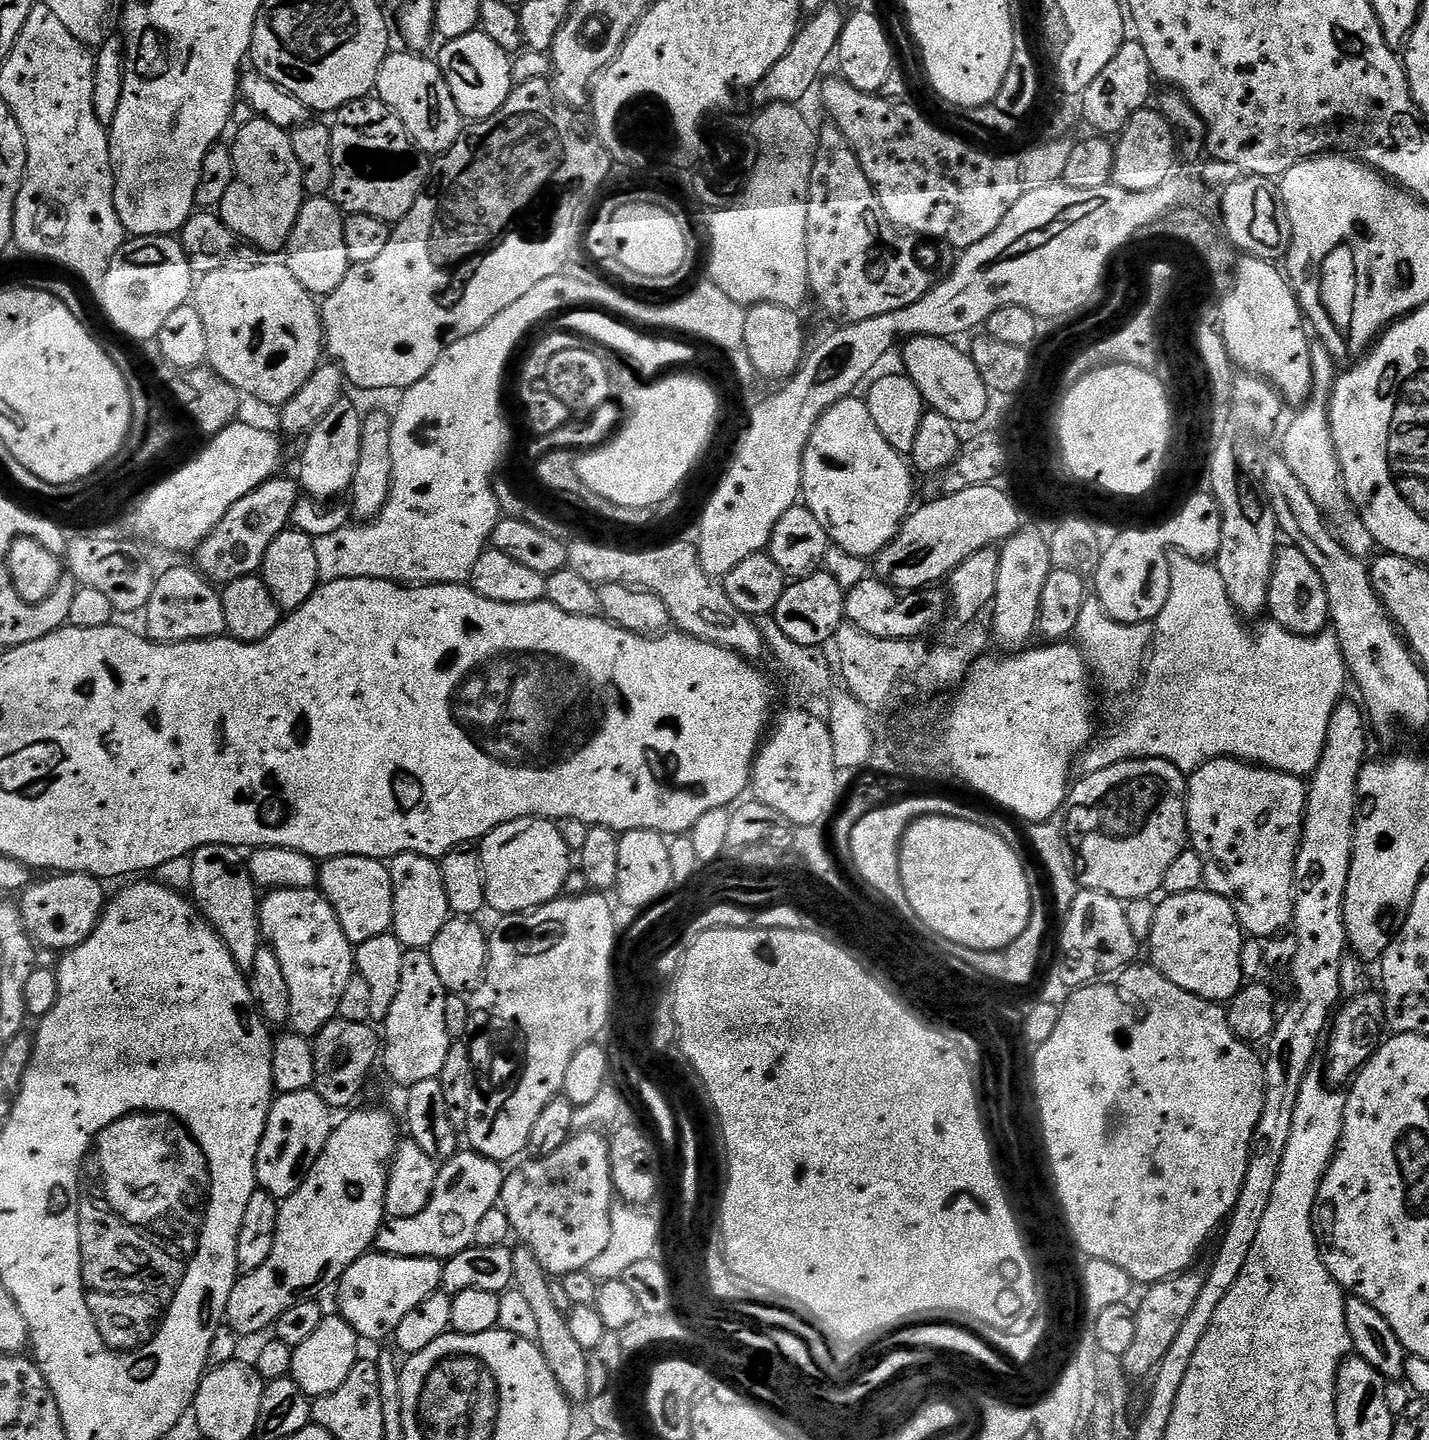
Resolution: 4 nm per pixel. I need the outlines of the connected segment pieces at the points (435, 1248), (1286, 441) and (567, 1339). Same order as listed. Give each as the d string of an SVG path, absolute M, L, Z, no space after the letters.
M461 1150L455 1156L443 1161L436 1173L434 1194L430 1198L426 1210L422 1210L422 1214L414 1214L414 1218L385 1219L384 1225L376 1235L375 1251L398 1258L430 1258L443 1262L454 1254L473 1247L476 1243L478 1225L481 1219L491 1208L500 1204L500 1191L504 1188L506 1175L505 1169L500 1168L503 1168L501 1161L491 1160L471 1150Z
M1331 379L1324 380L1321 384L1319 381L1318 390L1313 391L1312 397L1297 411L1300 413L1289 422L1288 429L1285 430L1284 437L1280 440L1278 452L1283 456L1286 466L1294 470L1294 478L1302 482L1310 498L1314 498L1320 511L1330 521L1336 541L1351 556L1368 558L1377 551L1378 545L1370 534L1370 530L1366 530L1366 526L1360 520L1360 516L1346 494L1346 486L1328 421L1328 403L1332 397L1332 386Z
M520 1246L513 1251L514 1258L514 1278L512 1279L515 1291L521 1292L526 1298L526 1303L534 1309L534 1318L538 1321L538 1338L535 1343L539 1344L540 1352L546 1358L546 1366L550 1366L550 1374L558 1378L558 1386L568 1395L569 1400L579 1402L587 1401L590 1393L588 1383L590 1374L588 1373L589 1353L578 1346L578 1341L570 1335L567 1315L558 1310L558 1305L553 1301L550 1294L552 1280L546 1270L542 1270L538 1258L530 1254L530 1250Z

